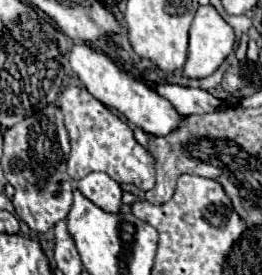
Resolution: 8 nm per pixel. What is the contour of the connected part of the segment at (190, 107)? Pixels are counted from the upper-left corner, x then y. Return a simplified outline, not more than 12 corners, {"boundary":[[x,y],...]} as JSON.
{"boundary":[[163,84],[155,92],[181,116],[207,114],[223,106],[201,88]]}

